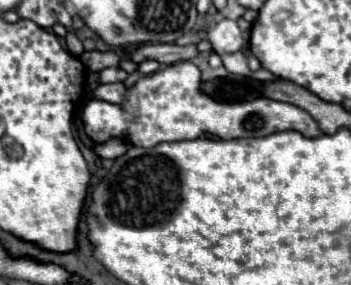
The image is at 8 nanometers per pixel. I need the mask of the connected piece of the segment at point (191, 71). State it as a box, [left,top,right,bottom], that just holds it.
[82,61,322,147]

